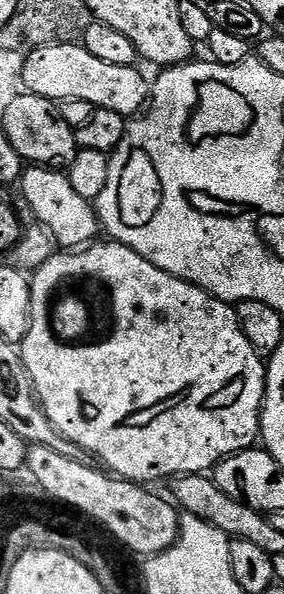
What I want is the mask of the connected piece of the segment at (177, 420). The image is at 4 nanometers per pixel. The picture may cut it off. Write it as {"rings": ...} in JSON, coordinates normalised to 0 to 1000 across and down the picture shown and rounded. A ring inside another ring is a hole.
{"rings":[[[377,407],[327,409],[292,421],[211,421],[155,443],[144,451],[109,460],[113,493],[106,495],[106,549],[92,569],[63,584],[127,672],[141,677],[162,704],[246,744],[289,751],[313,769],[356,774],[384,796],[426,808],[461,808],[496,818],[532,816],[532,808],[577,808],[623,801],[687,801],[757,790],[775,776],[831,761],[863,761],[919,739],[915,685],[930,680],[933,608],[901,594],[894,582],[845,554],[831,540],[831,522],[813,510],[764,505],[718,487],[651,471],[602,465],[585,455],[542,448],[500,428],[437,411]]]}

